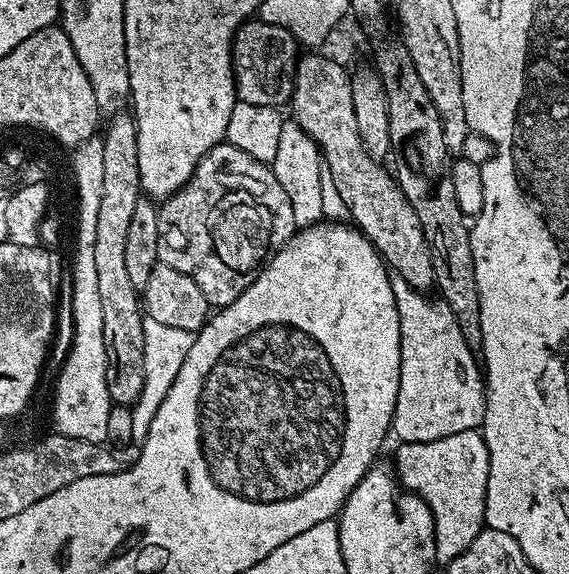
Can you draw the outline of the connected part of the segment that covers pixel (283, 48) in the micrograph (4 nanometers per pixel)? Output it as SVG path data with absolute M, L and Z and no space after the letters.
M260 18L247 20L236 30L232 46L235 97L254 106L280 108L287 105L294 93L294 73L299 59L300 45L291 32Z

